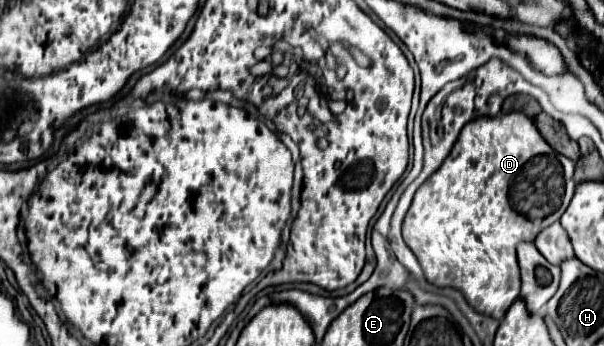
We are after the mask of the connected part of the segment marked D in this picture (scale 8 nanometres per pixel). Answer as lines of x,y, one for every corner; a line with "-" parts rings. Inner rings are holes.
511,112
503,117
475,117
473,121
469,121
469,125
465,125
465,129
461,129
459,139
455,141
455,145
453,145
449,157
443,161
441,169
437,169
437,173
433,173
433,177
429,177
417,189
413,203
411,203
411,207
405,215
405,221
403,221
403,239
411,247
411,251
417,255
429,283
433,283
437,287
455,287
455,289
463,291
463,295
477,309
477,313
485,313
485,315
491,315
501,321
521,291
521,275
519,275
519,265
517,265
517,243
519,241
535,241
535,237
545,227
549,227
553,221
561,219
561,215
569,207
569,201
573,199
573,193
577,187
573,181
573,171
575,171
575,163
569,157
559,155
553,147
549,147
549,143
535,129
533,121
529,117
525,117
523,113

